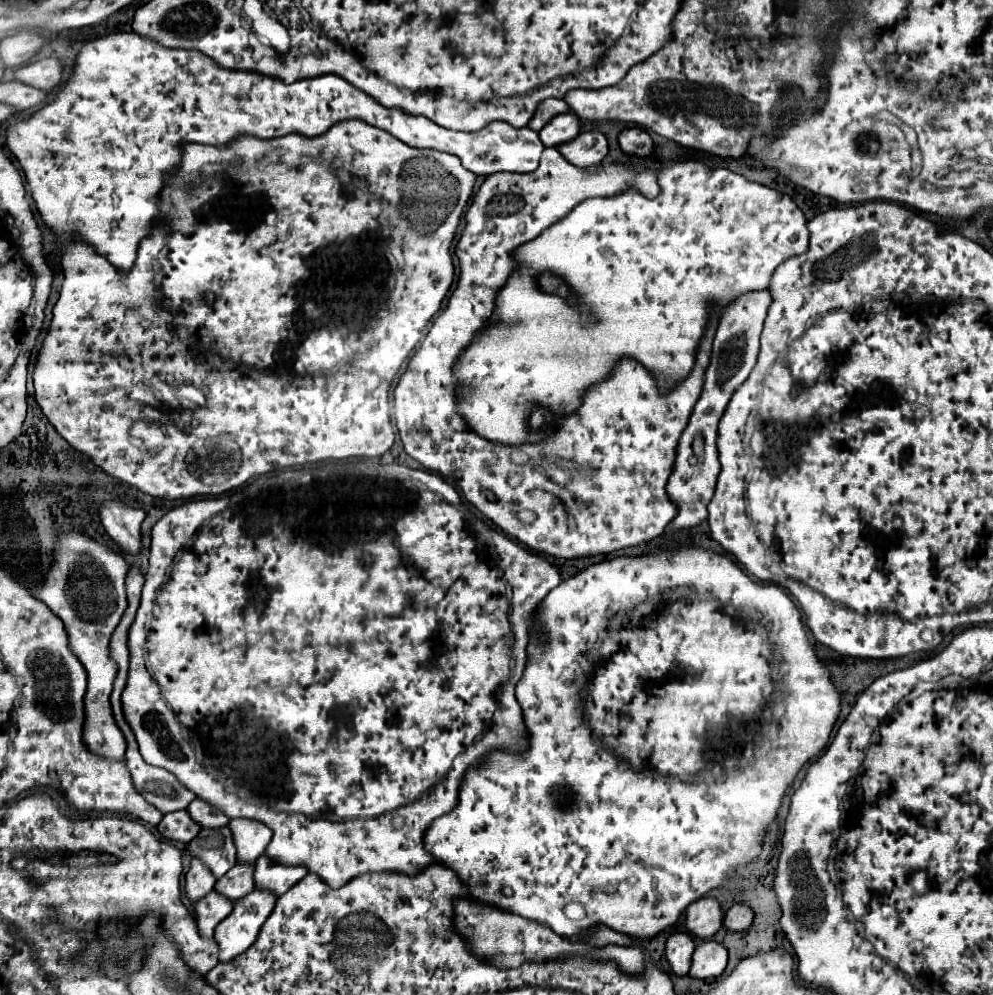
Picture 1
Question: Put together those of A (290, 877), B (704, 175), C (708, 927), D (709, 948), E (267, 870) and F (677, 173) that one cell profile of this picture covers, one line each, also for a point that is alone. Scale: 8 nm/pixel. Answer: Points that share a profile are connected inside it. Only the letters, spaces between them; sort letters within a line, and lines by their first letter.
A E
B F
C
D

